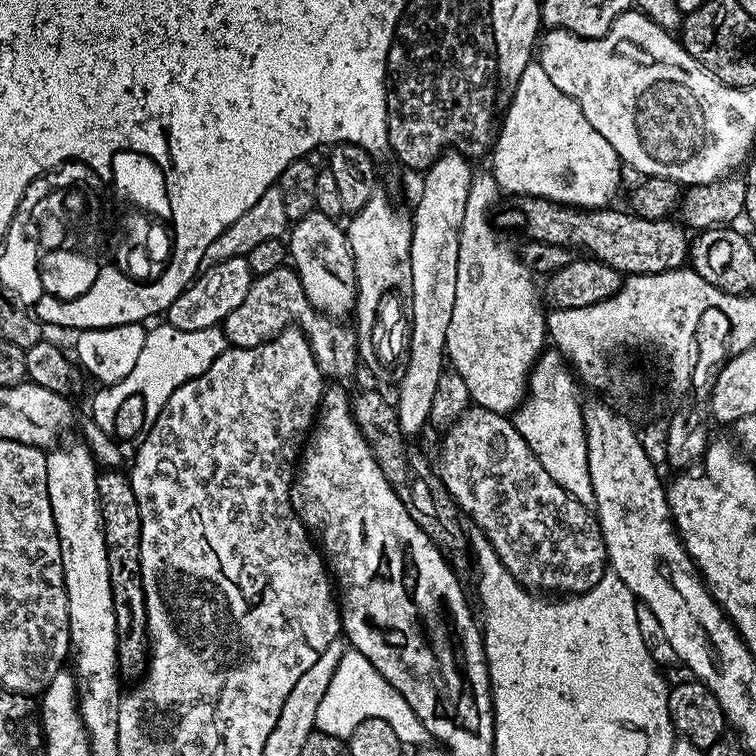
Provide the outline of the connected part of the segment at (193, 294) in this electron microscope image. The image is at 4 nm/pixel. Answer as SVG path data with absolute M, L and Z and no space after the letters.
M230 256L208 267L212 268L204 273L201 271L188 287L180 291L178 298L170 302L166 309L166 322L170 326L178 330L206 330L223 325L226 314L230 314L230 310L234 310L248 293L254 277L245 257Z

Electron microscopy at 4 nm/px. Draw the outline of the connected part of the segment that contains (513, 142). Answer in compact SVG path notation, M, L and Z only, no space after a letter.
M538 60L527 64L512 92L514 94L510 106L505 118L503 115L490 154L490 171L497 187L503 193L526 194L528 198L552 200L572 207L589 210L605 207L618 186L622 169L622 161L614 146L591 126L582 108L568 94L559 90L558 86L554 86Z

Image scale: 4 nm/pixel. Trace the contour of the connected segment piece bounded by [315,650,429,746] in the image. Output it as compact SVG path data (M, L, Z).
M345 650L333 678L330 679L330 686L318 706L316 730L347 740L355 727L366 722L368 718L382 718L382 722L390 722L401 745L420 746L429 739L428 731L420 725L418 714L410 710L410 702L406 702L406 698L402 698L402 694L398 694L398 690L394 690L394 686L390 686L390 682L386 682L382 674L378 674L375 666L361 652Z

